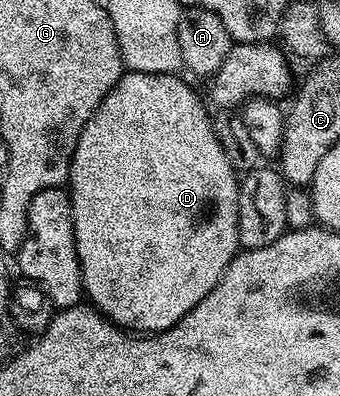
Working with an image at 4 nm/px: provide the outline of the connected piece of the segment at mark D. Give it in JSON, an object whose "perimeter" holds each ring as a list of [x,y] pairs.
{"perimeter":[[[125,72],[121,79],[107,92],[107,96],[95,108],[91,120],[83,128],[79,136],[79,144],[75,144],[73,159],[69,165],[67,193],[73,205],[73,231],[75,232],[75,248],[81,265],[81,279],[85,285],[88,301],[100,310],[109,321],[129,332],[144,332],[152,336],[163,330],[171,329],[223,276],[231,260],[239,253],[239,174],[234,170],[231,160],[227,160],[227,152],[219,144],[213,131],[213,119],[210,111],[205,111],[206,103],[177,74],[144,74],[143,72]]]}

